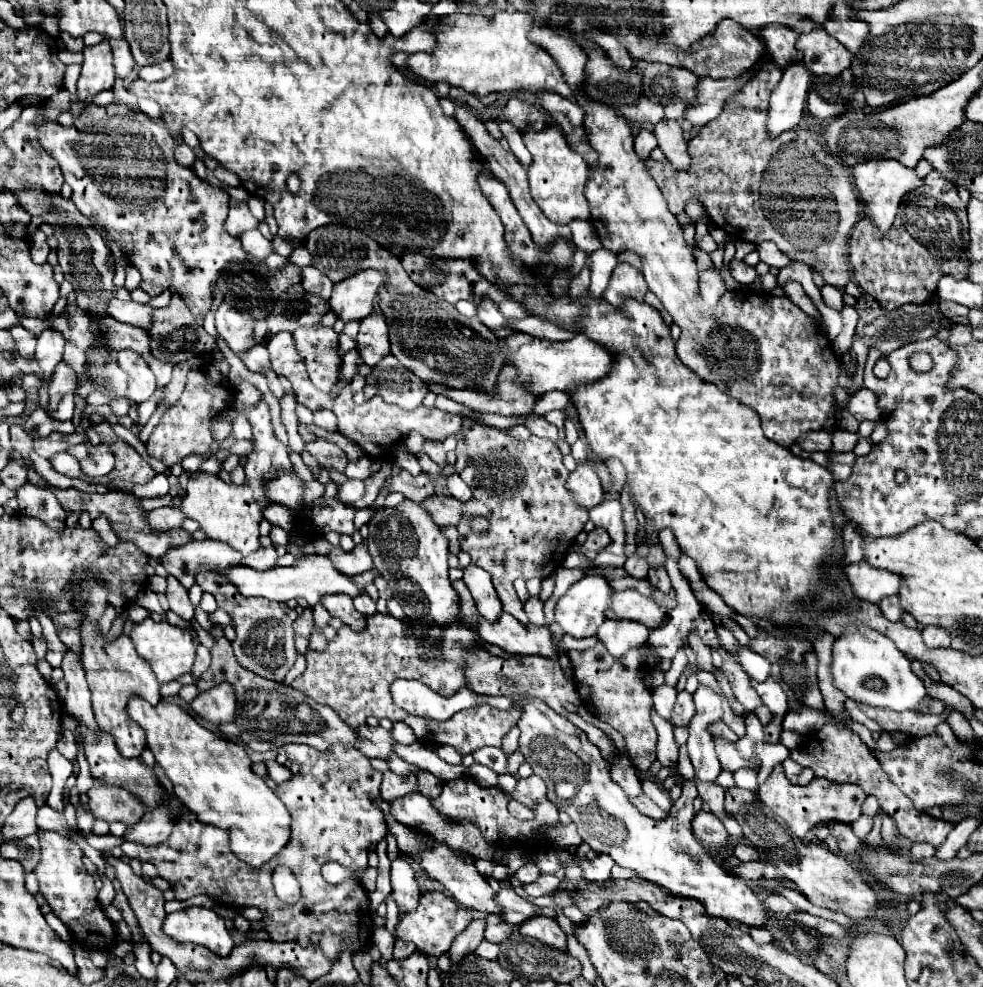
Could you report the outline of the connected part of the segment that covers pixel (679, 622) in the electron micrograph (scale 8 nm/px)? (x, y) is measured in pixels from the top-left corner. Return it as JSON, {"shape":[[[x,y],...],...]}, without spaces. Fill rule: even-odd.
{"shape":[[[665,555],[665,569],[667,569],[667,575],[671,577],[673,589],[677,591],[677,607],[669,613],[669,621],[665,623],[665,627],[659,627],[659,629],[653,629],[653,631],[651,631],[651,635],[649,635],[649,645],[655,649],[655,653],[657,653],[661,659],[673,659],[673,655],[677,653],[677,649],[683,647],[683,637],[687,637],[687,633],[689,633],[691,629],[695,629],[695,631],[701,635],[701,639],[703,639],[703,643],[705,643],[707,647],[717,647],[717,649],[721,651],[719,641],[717,641],[717,635],[715,635],[715,629],[713,629],[713,621],[711,621],[709,615],[705,615],[705,611],[701,609],[699,601],[695,599],[695,595],[693,595],[693,591],[691,591],[691,587],[689,587],[689,581],[681,575],[679,565],[677,565],[677,559]]]}

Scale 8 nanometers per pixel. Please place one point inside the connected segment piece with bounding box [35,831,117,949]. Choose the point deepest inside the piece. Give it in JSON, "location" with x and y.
{"location":[63,881]}

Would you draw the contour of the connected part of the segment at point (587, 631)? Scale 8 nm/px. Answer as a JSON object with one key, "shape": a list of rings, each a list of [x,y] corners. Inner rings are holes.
{"shape":[[[583,575],[555,605],[555,621],[573,637],[591,637],[605,621],[613,589],[603,575]]]}

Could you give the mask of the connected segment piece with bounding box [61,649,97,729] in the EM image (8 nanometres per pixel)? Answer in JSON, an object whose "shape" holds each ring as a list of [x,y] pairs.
{"shape":[[[67,649],[61,669],[67,681],[67,693],[63,695],[63,709],[79,717],[87,727],[97,729],[95,717],[91,713],[91,693],[85,681],[85,671],[81,667],[81,655],[73,649]]]}

